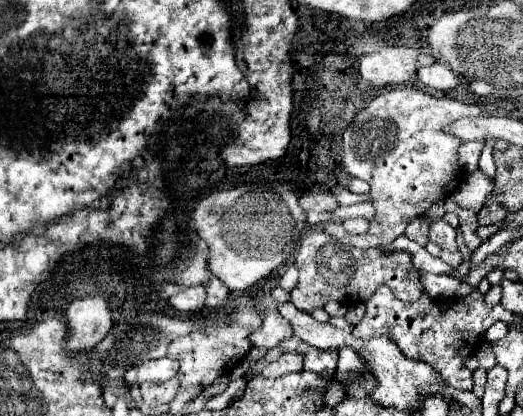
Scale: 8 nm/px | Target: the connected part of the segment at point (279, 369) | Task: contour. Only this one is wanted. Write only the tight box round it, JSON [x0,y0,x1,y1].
[254,355,304,377]

